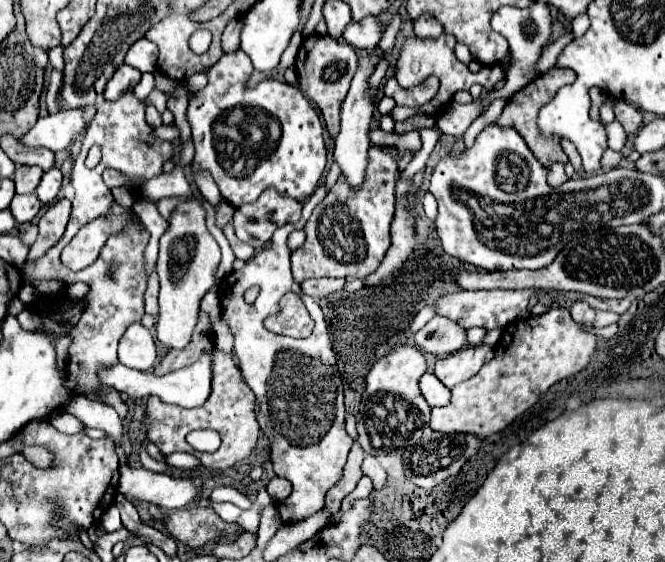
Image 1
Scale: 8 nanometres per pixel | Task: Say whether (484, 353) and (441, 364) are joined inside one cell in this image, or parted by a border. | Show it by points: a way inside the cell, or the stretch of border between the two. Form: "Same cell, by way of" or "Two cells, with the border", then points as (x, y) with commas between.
Same cell, by way of (452, 368)

